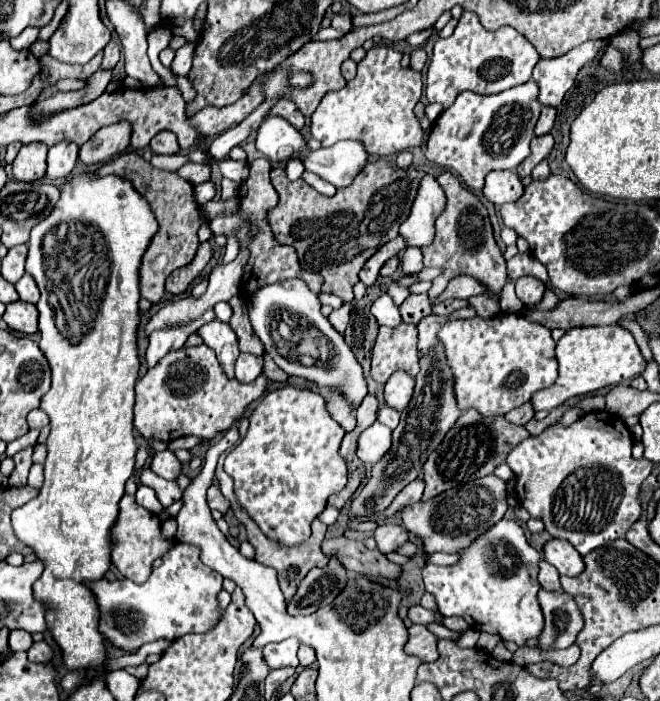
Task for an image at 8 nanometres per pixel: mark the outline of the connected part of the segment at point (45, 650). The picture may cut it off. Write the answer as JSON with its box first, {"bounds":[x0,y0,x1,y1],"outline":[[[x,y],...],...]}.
{"bounds":[27,642,53,664],"outline":[[[35,642],[33,648],[31,648],[27,654],[29,654],[29,660],[45,664],[45,662],[51,662],[51,658],[53,658],[53,648],[51,648],[47,642]]]}

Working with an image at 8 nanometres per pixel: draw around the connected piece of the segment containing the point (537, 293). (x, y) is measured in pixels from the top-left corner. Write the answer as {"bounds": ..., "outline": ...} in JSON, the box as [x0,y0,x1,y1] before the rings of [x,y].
{"bounds":[517,276,545,306],"outline":[[[523,276],[517,280],[517,296],[525,306],[535,306],[541,302],[545,292],[545,284],[535,276]]]}

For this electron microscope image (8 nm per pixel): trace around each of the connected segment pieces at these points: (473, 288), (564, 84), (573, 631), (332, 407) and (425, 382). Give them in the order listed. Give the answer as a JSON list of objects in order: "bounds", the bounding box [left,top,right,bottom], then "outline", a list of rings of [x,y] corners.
[{"bounds":[433,276,487,304],"outline":[[[455,276],[455,278],[449,282],[447,290],[445,290],[437,300],[433,300],[433,304],[441,302],[441,300],[449,300],[449,298],[463,298],[463,300],[467,300],[469,296],[481,294],[481,292],[485,292],[485,290],[487,290],[487,288],[481,286],[481,282],[475,280],[473,276]]]},{"bounds":[533,40,609,106],"outline":[[[605,40],[583,42],[581,46],[569,50],[561,58],[539,60],[533,70],[533,80],[539,84],[541,104],[559,106],[565,92],[575,84],[577,72],[583,68],[583,64],[593,60],[607,46],[609,46],[609,42],[605,42]]]},{"bounds":[539,590,583,650],"outline":[[[539,590],[539,604],[545,614],[545,628],[539,636],[543,650],[569,648],[583,630],[583,616],[573,596],[567,592]]]},{"bounds":[325,390,357,432],"outline":[[[331,390],[331,394],[325,400],[325,404],[327,404],[329,414],[343,426],[345,432],[351,432],[355,428],[355,424],[357,424],[355,410],[351,410],[351,406],[347,404],[347,400],[337,390]]]},{"bounds":[349,306,477,518],"outline":[[[467,306],[451,316],[427,316],[419,322],[419,362],[421,370],[417,374],[415,394],[407,408],[401,412],[401,424],[393,430],[393,444],[387,454],[371,468],[371,476],[363,486],[361,494],[351,502],[349,518],[357,516],[375,516],[389,508],[393,498],[413,480],[419,478],[427,456],[439,446],[439,442],[449,432],[451,424],[457,422],[461,410],[457,408],[457,400],[453,400],[453,374],[449,374],[449,364],[445,364],[445,356],[441,352],[441,344],[437,344],[437,328],[451,318],[473,318],[477,316],[475,308]]]}]

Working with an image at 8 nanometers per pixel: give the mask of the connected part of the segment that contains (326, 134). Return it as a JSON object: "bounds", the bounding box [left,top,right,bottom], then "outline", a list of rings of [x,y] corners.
{"bounds":[313,48,425,156],"outline":[[[371,48],[359,62],[357,76],[347,82],[345,88],[329,92],[313,112],[313,138],[317,138],[325,148],[342,140],[356,140],[365,146],[367,154],[373,156],[391,156],[421,146],[425,136],[413,112],[423,94],[421,72],[403,68],[401,58],[403,54],[393,48]]]}

